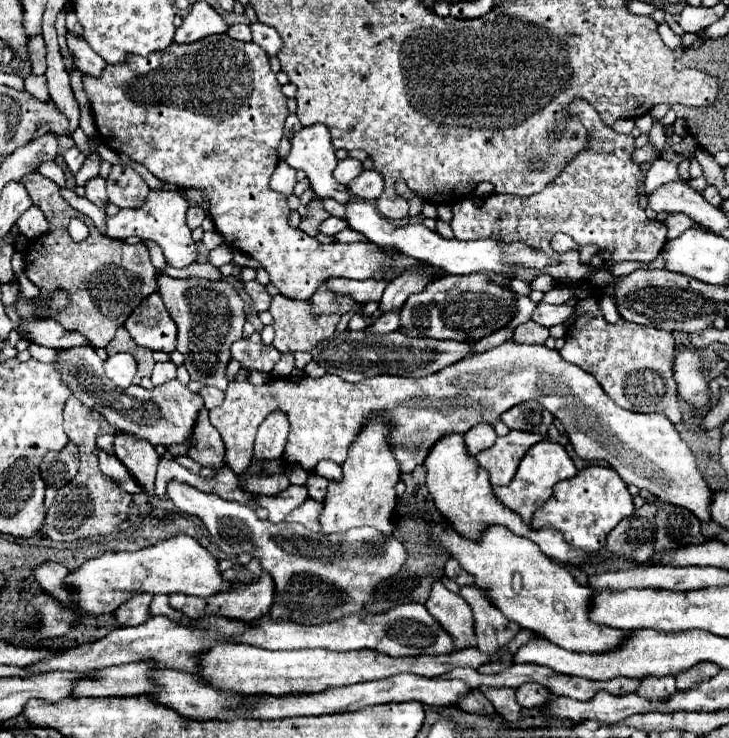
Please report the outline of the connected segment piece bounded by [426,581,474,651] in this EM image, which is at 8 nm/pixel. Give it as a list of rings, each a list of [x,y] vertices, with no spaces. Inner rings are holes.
[[[440,581],[434,583],[432,595],[426,601],[428,613],[438,621],[438,625],[458,643],[454,651],[474,647],[474,617],[470,605],[458,595],[448,591]]]

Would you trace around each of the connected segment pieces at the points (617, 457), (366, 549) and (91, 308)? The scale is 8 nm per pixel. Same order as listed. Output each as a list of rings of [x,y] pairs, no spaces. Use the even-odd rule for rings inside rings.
[[[504,341],[498,347],[464,357],[458,363],[420,379],[376,375],[360,383],[348,383],[338,375],[326,373],[320,379],[272,379],[266,385],[230,381],[222,407],[210,411],[210,423],[222,435],[226,465],[236,475],[244,475],[252,461],[258,425],[266,415],[282,411],[290,423],[282,461],[312,471],[322,459],[332,459],[342,465],[362,423],[366,423],[370,415],[386,411],[390,423],[394,423],[390,445],[394,447],[400,473],[412,473],[424,463],[426,453],[430,453],[430,447],[434,447],[438,439],[450,433],[462,435],[478,423],[494,423],[504,411],[530,399],[540,401],[562,421],[578,457],[606,461],[624,483],[646,489],[670,505],[686,507],[700,521],[710,519],[712,489],[698,471],[690,447],[680,439],[670,419],[662,413],[644,415],[618,407],[606,397],[592,375],[570,365],[556,349],[548,349],[546,345]]]
[[[178,479],[168,481],[166,495],[172,499],[172,503],[180,511],[200,517],[202,523],[206,525],[206,529],[210,531],[210,537],[218,543],[218,547],[224,553],[230,553],[230,555],[250,553],[260,559],[262,569],[266,573],[270,573],[276,583],[274,605],[270,609],[270,617],[274,617],[274,619],[284,617],[284,619],[292,619],[302,625],[316,625],[316,623],[324,623],[324,621],[334,621],[342,615],[360,613],[374,601],[374,589],[384,579],[396,575],[400,571],[402,563],[406,561],[404,545],[398,539],[394,539],[392,535],[390,537],[382,535],[374,527],[356,527],[342,535],[338,535],[338,533],[322,535],[322,533],[312,533],[304,525],[298,525],[298,523],[282,521],[282,523],[274,525],[270,521],[260,521],[250,507],[244,507],[244,505],[238,505],[232,501],[224,501],[218,495],[202,493],[202,491],[194,489],[192,485],[178,481]]]
[[[38,171],[24,175],[20,183],[26,187],[32,205],[36,205],[42,211],[48,211],[48,223],[50,229],[34,239],[24,249],[24,261],[26,261],[26,277],[42,291],[52,295],[54,291],[66,291],[70,297],[70,305],[62,311],[48,309],[48,303],[34,301],[34,315],[54,319],[60,323],[66,331],[78,331],[82,333],[92,347],[106,347],[112,339],[118,327],[124,325],[128,315],[140,305],[142,299],[146,299],[150,293],[158,289],[156,285],[156,269],[150,261],[148,247],[144,243],[138,245],[126,245],[118,239],[102,237],[92,221],[72,209],[58,193],[58,185],[50,181],[48,177],[40,175]],[[72,217],[82,219],[90,235],[84,241],[74,241],[66,227]]]

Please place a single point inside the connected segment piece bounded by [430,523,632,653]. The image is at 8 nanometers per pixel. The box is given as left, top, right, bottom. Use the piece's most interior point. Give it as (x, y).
(528, 587)

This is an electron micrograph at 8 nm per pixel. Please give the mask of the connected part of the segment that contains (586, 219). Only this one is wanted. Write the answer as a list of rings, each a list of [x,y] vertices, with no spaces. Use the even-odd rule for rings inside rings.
[[[584,99],[572,101],[568,105],[568,113],[576,115],[590,131],[588,151],[582,151],[578,159],[566,165],[566,169],[554,183],[550,183],[542,193],[532,195],[530,199],[492,193],[484,199],[482,207],[474,207],[474,201],[470,201],[470,197],[454,203],[454,225],[450,223],[454,237],[462,241],[486,237],[502,239],[506,243],[522,241],[558,261],[558,265],[546,267],[544,273],[550,273],[560,283],[582,279],[592,267],[582,265],[576,251],[570,251],[572,257],[556,255],[552,251],[550,241],[558,231],[570,235],[578,245],[594,243],[600,249],[608,249],[612,253],[612,261],[608,265],[624,259],[638,259],[644,263],[654,261],[666,243],[666,225],[660,221],[650,221],[638,205],[640,169],[632,161],[634,137],[618,135],[612,127],[606,127],[596,109]]]

